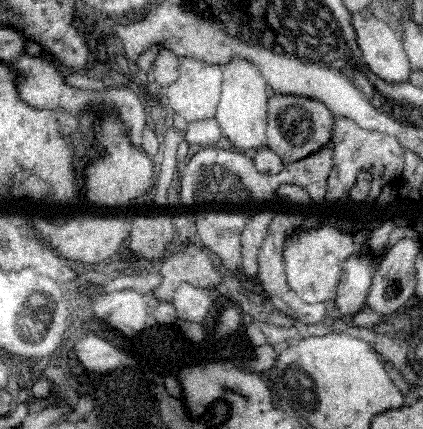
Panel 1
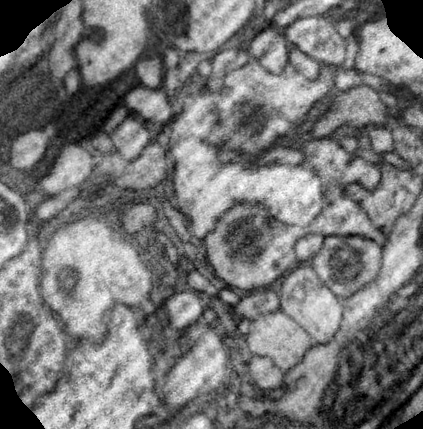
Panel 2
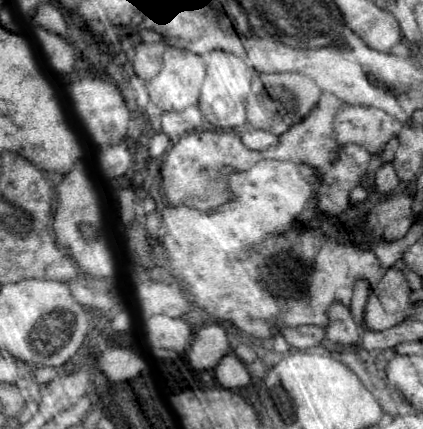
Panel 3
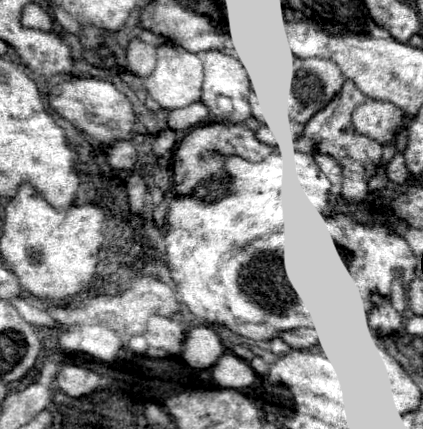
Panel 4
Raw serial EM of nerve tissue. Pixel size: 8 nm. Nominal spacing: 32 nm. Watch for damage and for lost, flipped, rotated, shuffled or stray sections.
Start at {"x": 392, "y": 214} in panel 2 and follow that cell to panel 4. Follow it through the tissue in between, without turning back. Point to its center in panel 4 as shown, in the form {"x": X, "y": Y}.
{"x": 379, "y": 121}

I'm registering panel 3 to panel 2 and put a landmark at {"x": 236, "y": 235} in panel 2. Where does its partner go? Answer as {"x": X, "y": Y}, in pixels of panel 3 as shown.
{"x": 201, "y": 191}

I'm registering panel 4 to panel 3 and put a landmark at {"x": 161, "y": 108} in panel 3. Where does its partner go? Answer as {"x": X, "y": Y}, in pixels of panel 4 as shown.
{"x": 164, "y": 106}

